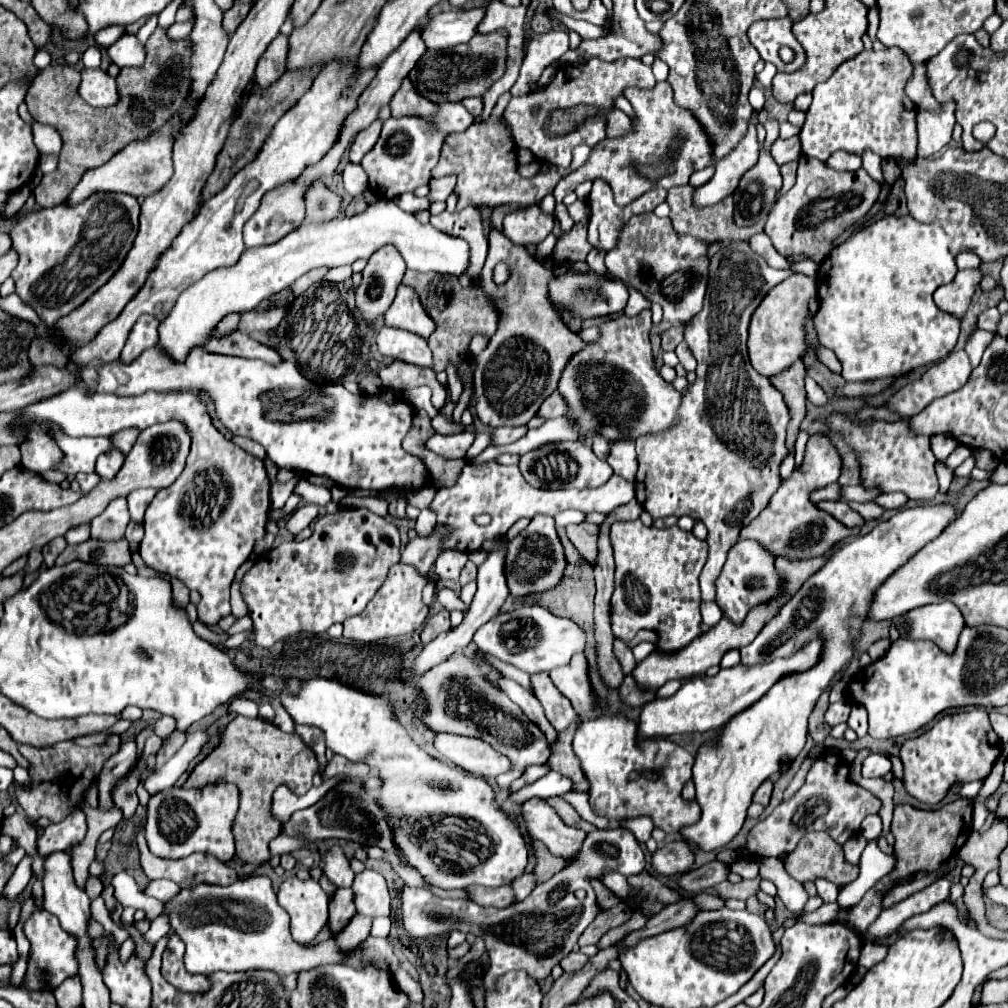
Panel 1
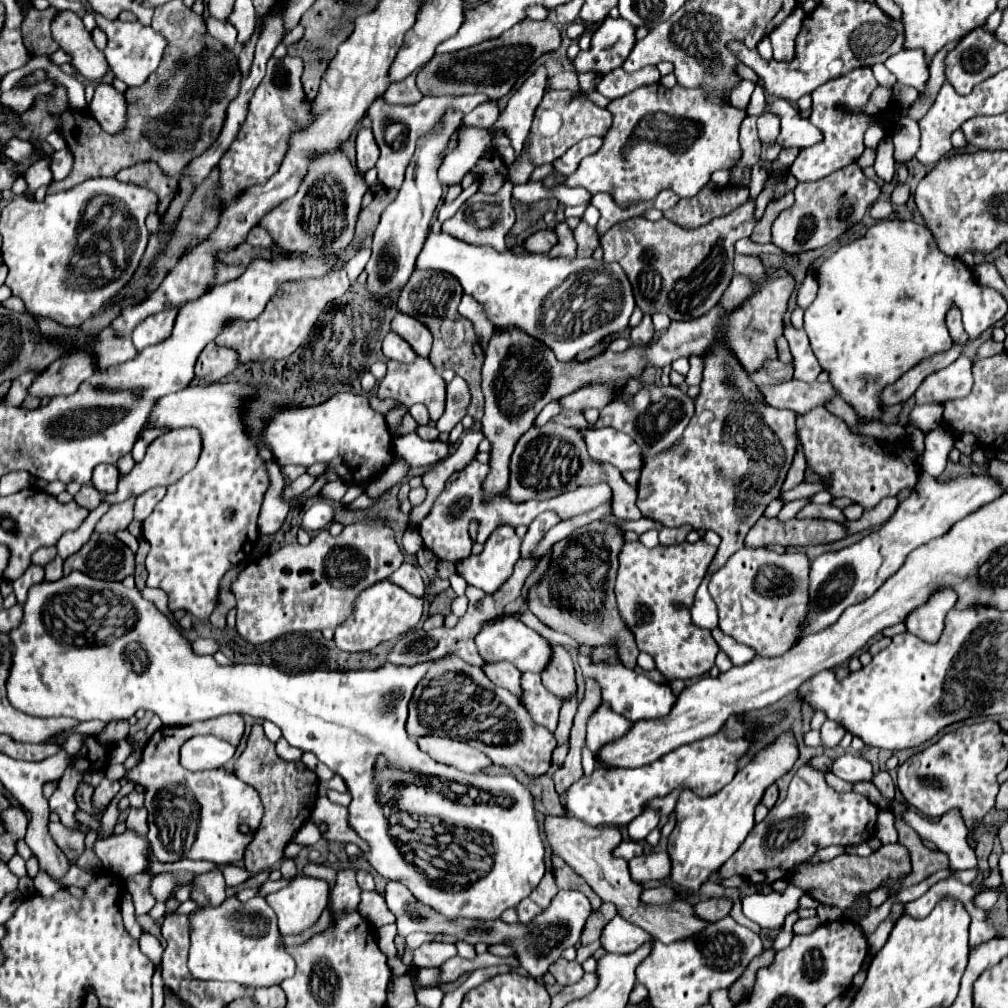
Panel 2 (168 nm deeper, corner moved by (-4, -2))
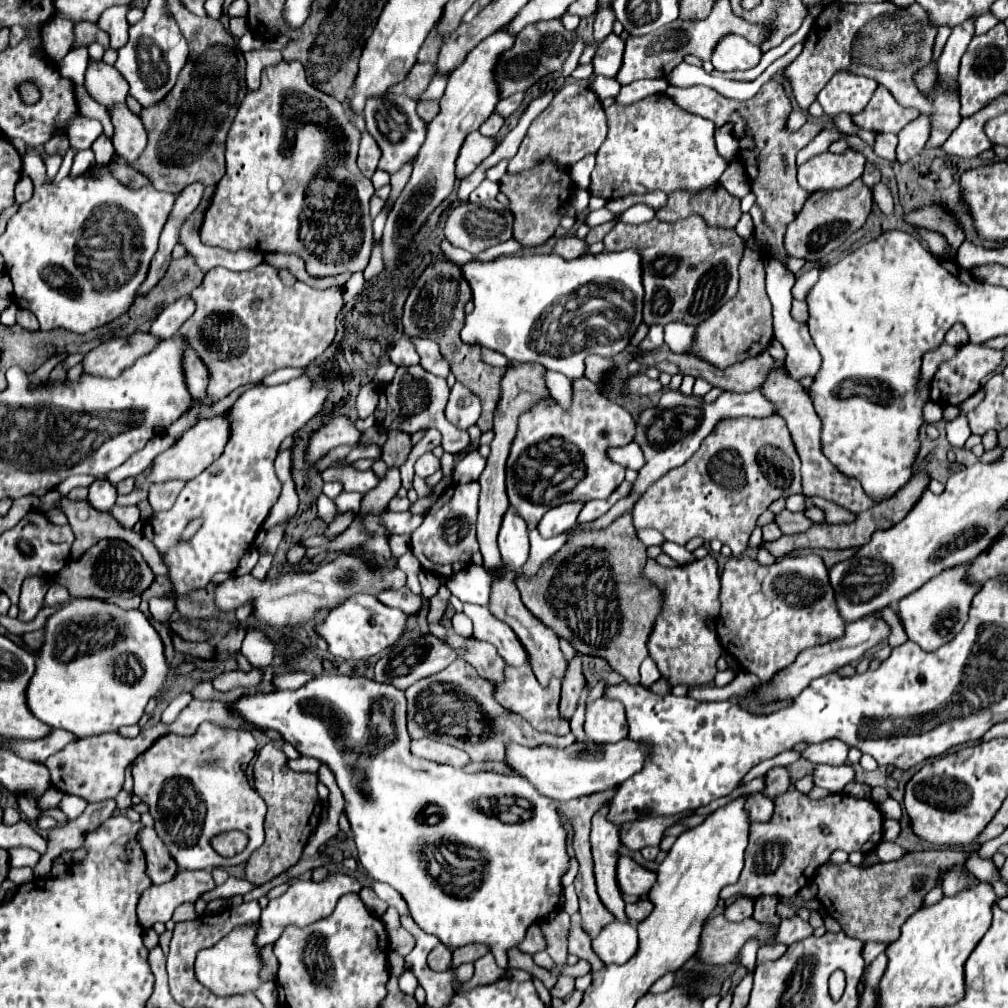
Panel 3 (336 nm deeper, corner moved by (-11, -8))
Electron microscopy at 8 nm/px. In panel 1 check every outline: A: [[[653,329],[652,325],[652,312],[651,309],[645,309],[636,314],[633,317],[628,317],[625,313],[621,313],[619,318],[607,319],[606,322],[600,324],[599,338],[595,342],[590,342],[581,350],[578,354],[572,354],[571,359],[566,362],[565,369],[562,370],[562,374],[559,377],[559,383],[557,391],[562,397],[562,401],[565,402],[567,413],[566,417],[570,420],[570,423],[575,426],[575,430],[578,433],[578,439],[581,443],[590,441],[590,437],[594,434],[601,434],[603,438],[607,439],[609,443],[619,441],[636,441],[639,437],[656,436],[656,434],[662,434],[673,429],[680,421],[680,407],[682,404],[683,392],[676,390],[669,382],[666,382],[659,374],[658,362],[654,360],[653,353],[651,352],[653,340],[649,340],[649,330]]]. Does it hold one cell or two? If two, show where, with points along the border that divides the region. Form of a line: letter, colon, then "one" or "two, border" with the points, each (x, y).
A: one

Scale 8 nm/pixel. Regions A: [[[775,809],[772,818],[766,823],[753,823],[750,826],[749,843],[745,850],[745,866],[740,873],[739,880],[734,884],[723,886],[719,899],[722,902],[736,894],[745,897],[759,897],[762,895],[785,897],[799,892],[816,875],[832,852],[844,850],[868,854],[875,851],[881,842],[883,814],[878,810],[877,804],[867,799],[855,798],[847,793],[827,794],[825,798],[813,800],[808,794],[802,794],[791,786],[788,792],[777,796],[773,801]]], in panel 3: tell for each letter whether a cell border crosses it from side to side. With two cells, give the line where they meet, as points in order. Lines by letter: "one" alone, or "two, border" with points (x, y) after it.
A: one

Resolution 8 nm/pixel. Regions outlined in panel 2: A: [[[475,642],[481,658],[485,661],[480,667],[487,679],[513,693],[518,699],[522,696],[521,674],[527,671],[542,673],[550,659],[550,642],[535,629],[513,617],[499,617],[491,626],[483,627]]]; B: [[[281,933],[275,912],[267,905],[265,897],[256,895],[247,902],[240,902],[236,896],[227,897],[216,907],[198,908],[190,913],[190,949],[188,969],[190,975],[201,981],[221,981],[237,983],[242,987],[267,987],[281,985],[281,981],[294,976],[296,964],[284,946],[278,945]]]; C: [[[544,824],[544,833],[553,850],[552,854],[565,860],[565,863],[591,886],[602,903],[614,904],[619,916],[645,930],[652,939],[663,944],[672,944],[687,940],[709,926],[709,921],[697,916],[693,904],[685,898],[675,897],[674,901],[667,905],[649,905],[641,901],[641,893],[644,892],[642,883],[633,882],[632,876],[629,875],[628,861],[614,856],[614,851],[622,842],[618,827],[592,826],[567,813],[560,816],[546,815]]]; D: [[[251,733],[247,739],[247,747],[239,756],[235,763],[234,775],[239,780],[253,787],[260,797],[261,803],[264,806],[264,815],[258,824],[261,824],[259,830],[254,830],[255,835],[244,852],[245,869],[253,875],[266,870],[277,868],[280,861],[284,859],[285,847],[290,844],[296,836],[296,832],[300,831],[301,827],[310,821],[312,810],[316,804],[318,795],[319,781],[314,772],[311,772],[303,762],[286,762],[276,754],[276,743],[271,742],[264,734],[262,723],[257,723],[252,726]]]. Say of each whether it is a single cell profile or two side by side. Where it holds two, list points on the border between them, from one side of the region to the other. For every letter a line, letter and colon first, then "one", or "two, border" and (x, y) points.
A: two, border (485, 662), (487, 660), (507, 660), (522, 672)
B: one
C: one
D: one

